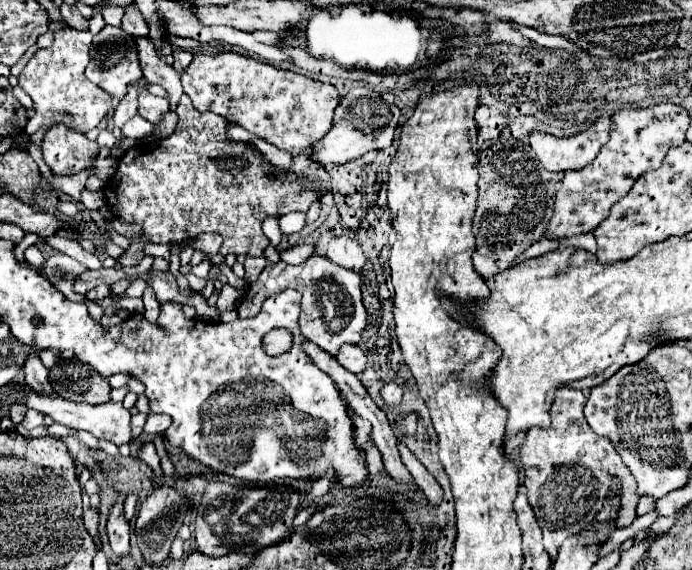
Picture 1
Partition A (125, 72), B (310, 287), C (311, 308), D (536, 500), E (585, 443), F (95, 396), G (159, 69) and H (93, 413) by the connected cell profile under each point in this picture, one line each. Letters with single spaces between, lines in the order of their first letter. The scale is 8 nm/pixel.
A
B C
D E
F
G
H

